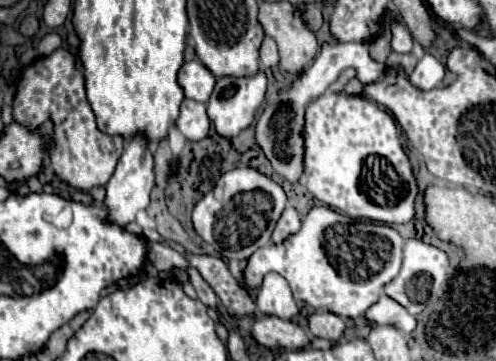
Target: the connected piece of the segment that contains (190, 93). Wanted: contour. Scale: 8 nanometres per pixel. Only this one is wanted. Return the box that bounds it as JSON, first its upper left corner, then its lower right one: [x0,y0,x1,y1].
[179,59,215,103]

